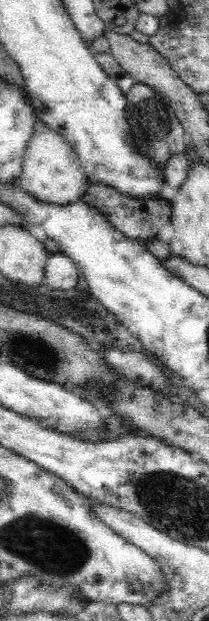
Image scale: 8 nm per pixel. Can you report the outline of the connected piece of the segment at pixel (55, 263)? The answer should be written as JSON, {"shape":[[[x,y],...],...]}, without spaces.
{"shape":[[[50,253],[50,259],[46,263],[46,273],[44,273],[44,285],[52,287],[54,291],[70,291],[80,285],[80,271],[76,269],[74,261],[66,253]]]}

